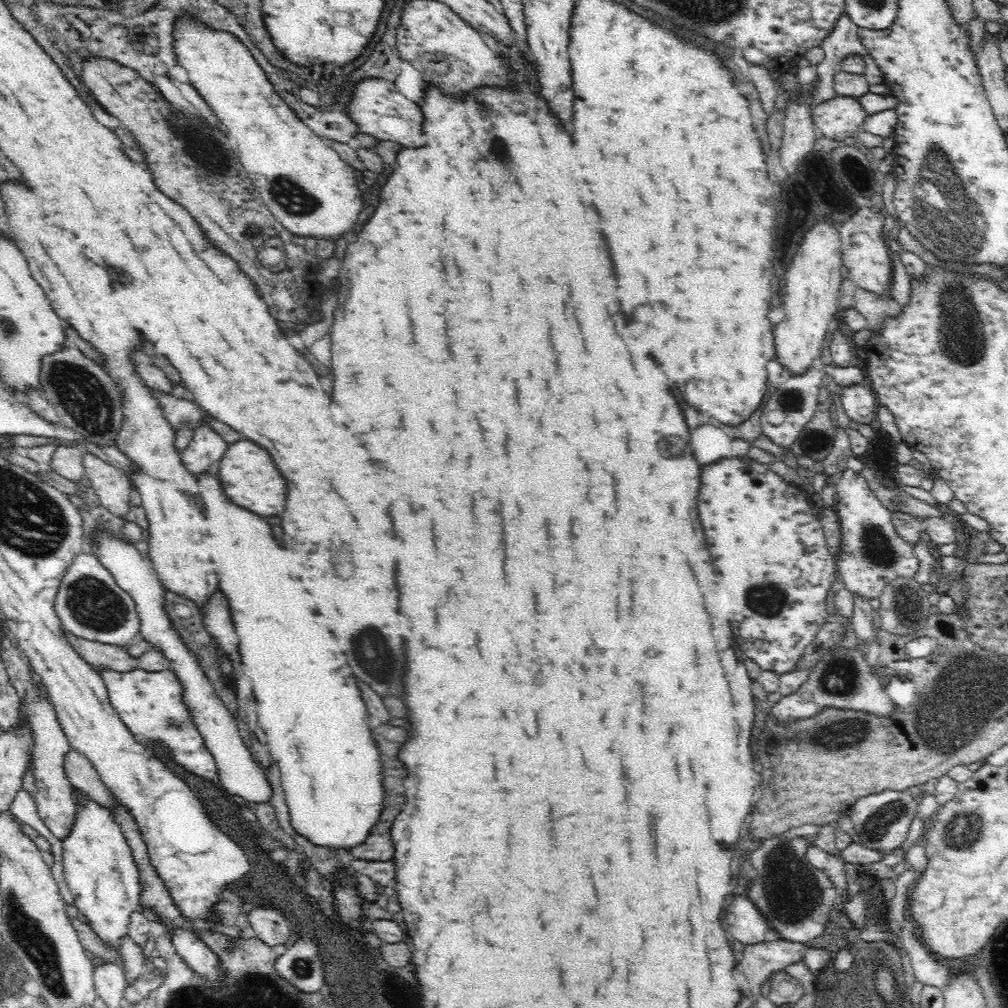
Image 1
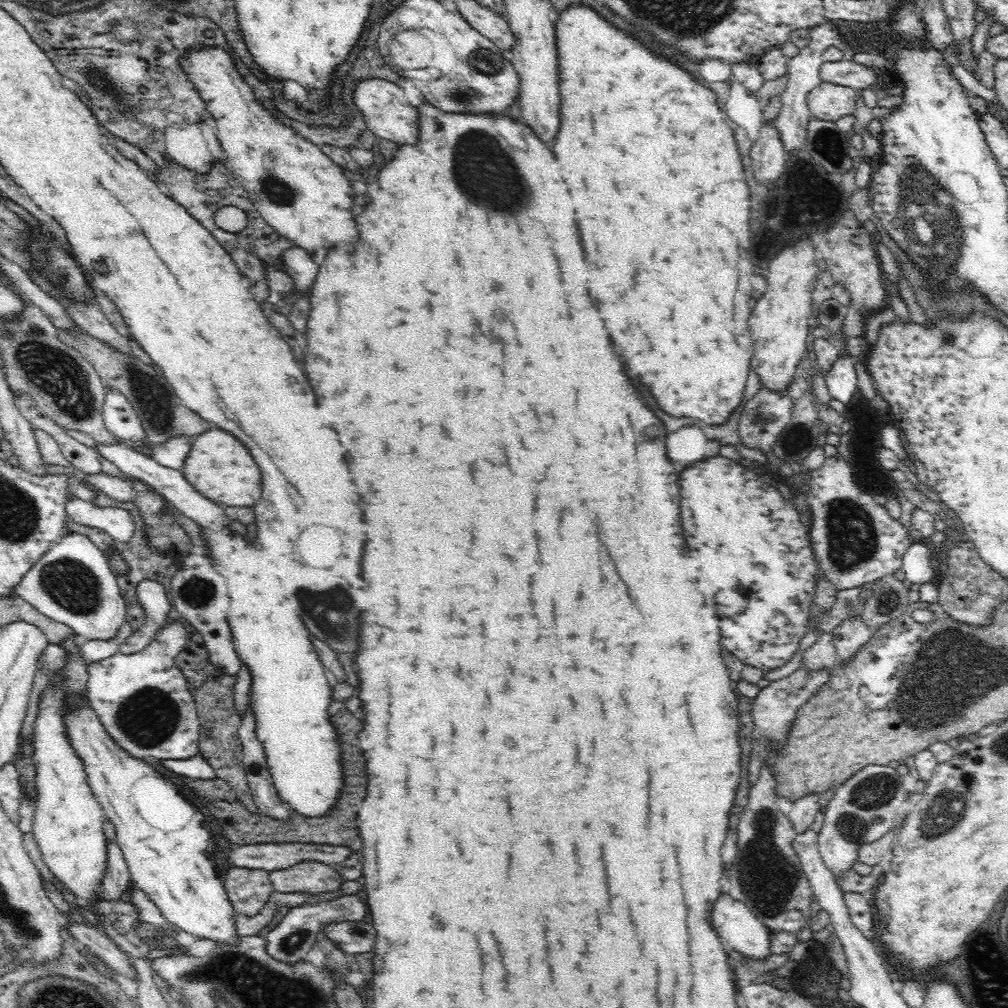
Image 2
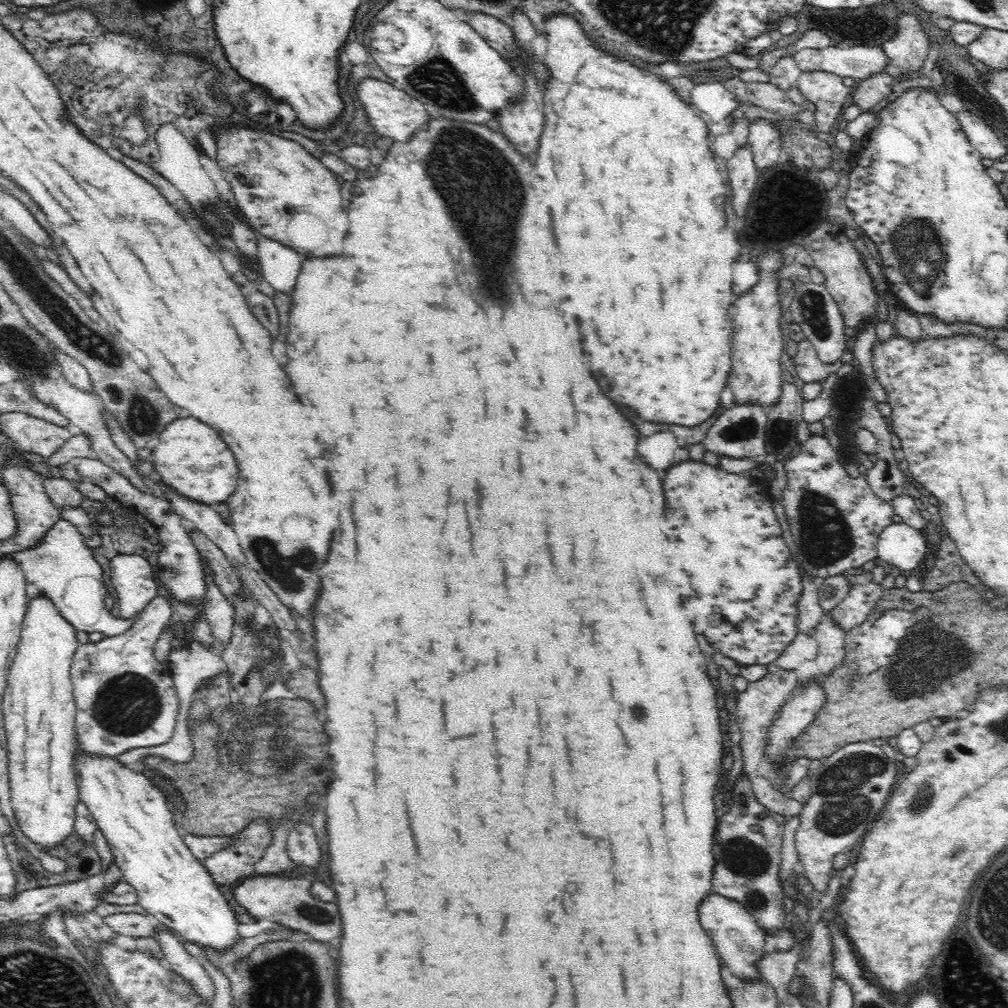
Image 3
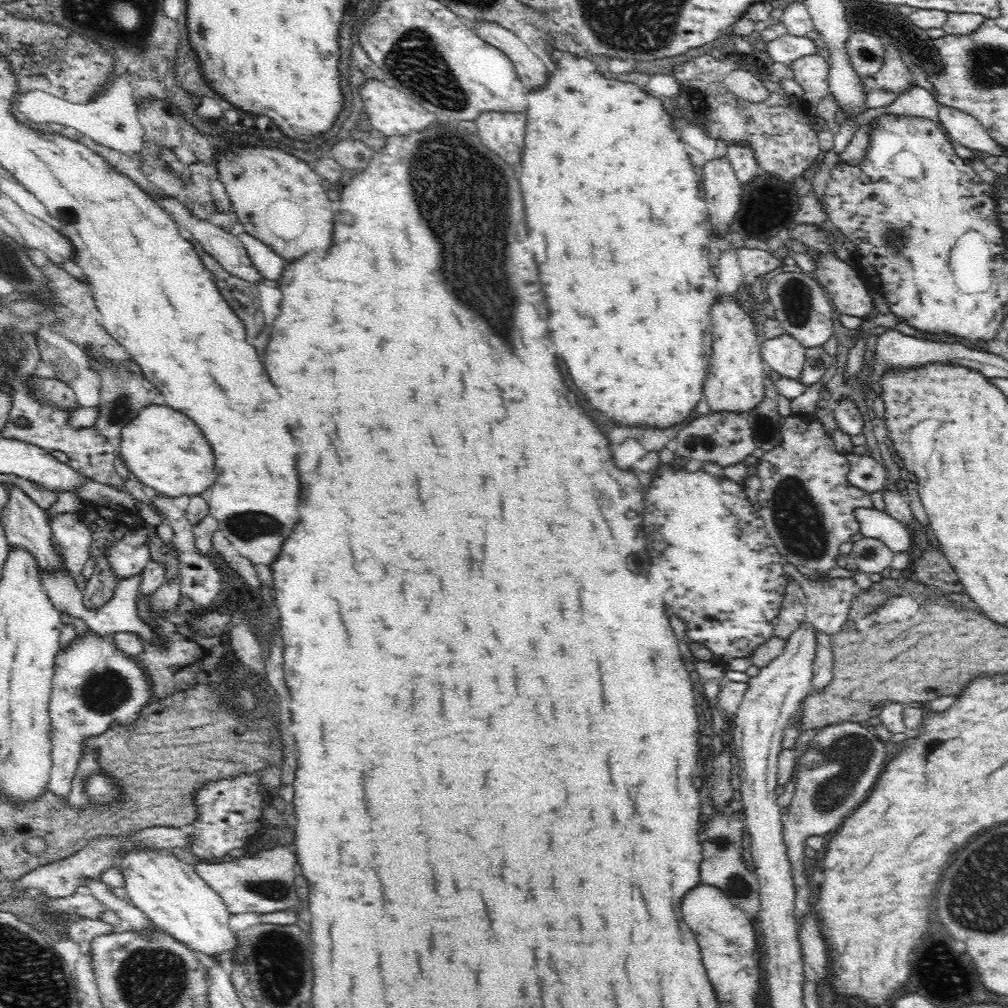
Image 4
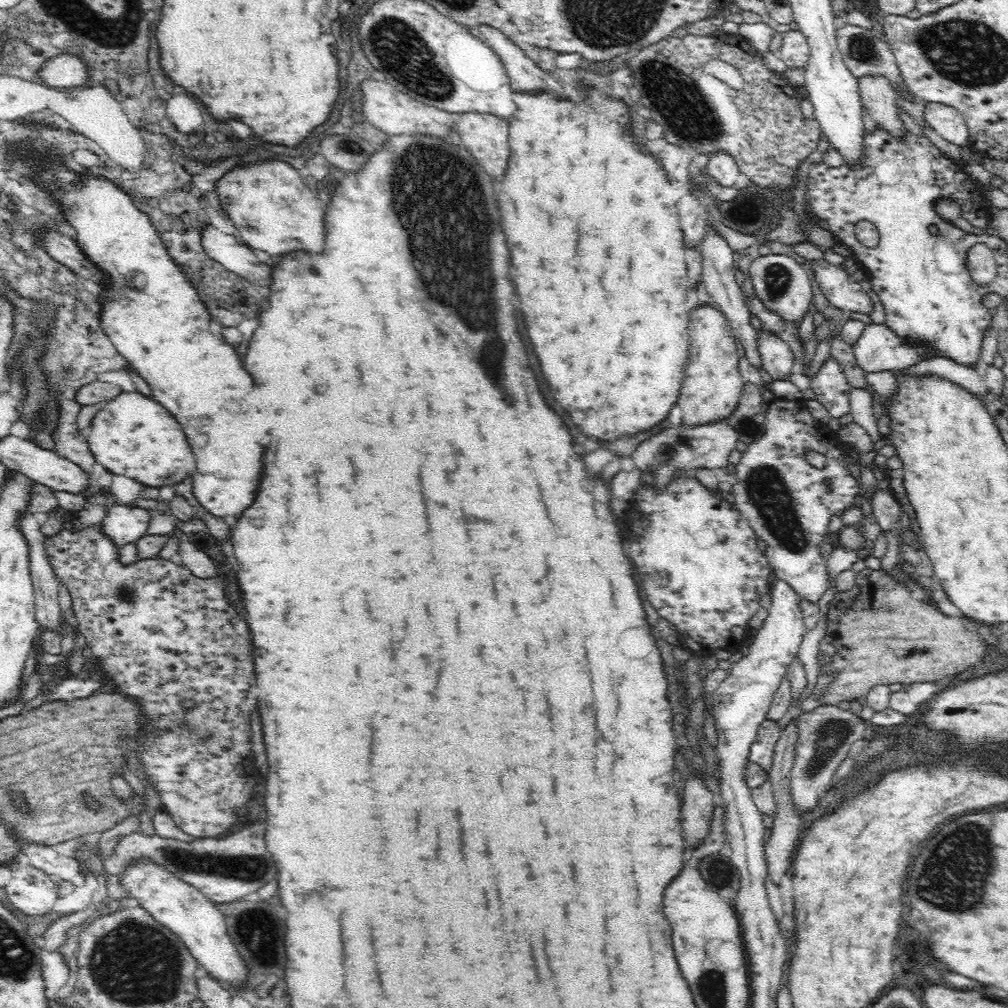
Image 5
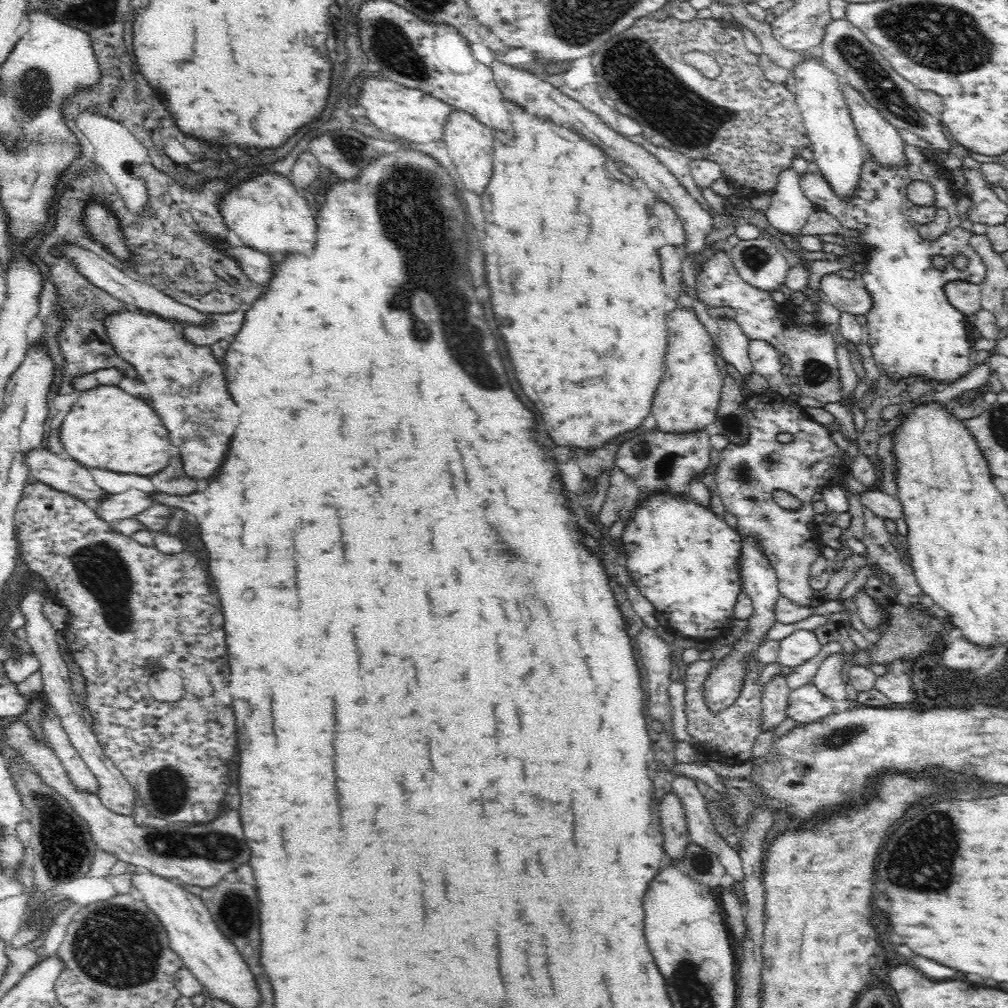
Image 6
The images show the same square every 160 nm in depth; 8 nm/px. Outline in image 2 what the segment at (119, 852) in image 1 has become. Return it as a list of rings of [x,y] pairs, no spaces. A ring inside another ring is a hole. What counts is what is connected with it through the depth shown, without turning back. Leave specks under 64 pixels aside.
[[[77,634],[68,635],[56,646],[64,650],[62,666],[56,670],[36,700],[36,718],[30,726],[30,769],[33,774],[28,789],[32,789],[32,818],[30,830],[42,853],[42,860],[54,876],[64,884],[81,903],[102,900],[101,876],[106,862],[105,816],[87,785],[87,774],[82,761],[68,738],[66,716],[85,698],[87,668]]]

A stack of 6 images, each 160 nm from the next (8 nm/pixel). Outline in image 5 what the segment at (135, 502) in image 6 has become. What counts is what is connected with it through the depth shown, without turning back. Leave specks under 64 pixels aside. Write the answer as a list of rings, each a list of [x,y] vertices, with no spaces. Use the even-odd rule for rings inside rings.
[[[114,503],[102,518],[102,528],[120,549],[124,544],[135,544],[135,540],[147,531],[150,517],[150,511],[142,506]]]

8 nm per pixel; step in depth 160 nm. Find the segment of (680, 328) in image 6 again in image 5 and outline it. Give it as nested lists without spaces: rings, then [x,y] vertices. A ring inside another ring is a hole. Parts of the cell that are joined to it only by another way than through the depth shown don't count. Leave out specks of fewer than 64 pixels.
[[[701,304],[688,316],[688,362],[674,407],[682,410],[684,426],[700,426],[722,421],[732,414],[742,392],[744,380],[739,372],[741,354],[724,315],[708,304]]]

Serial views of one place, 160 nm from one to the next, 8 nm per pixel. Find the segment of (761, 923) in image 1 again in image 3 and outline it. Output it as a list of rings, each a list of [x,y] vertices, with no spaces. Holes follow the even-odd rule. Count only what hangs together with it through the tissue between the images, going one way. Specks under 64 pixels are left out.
[[[710,893],[697,906],[697,919],[707,937],[712,941],[720,968],[728,970],[732,976],[745,981],[759,982],[761,974],[757,968],[759,958],[765,953],[766,931],[758,926],[752,914],[742,903]]]

